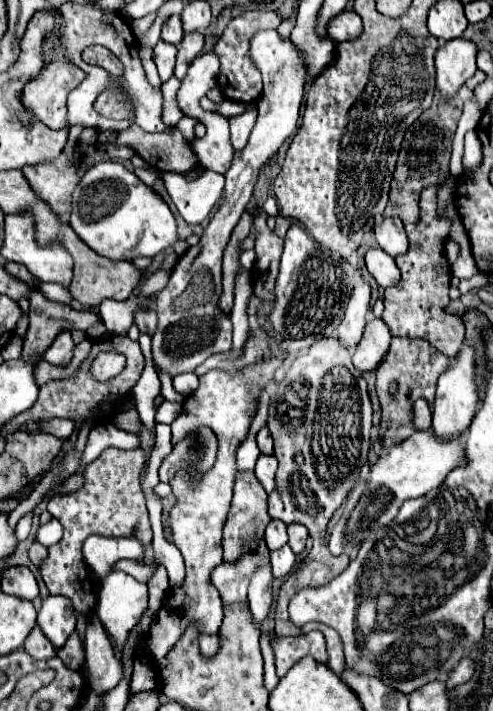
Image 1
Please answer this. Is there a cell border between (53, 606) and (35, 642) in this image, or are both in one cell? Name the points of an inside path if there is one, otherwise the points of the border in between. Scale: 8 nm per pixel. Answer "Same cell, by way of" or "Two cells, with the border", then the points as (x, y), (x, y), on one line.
Two cells, with the border (37, 624), (40, 626), (40, 629), (43, 631), (43, 634), (46, 635), (48, 639), (50, 639), (52, 645), (55, 645), (55, 648), (57, 650)

